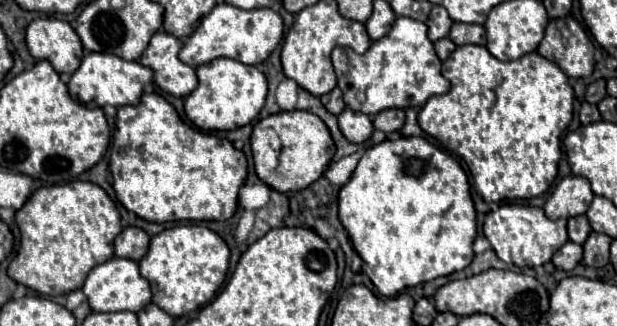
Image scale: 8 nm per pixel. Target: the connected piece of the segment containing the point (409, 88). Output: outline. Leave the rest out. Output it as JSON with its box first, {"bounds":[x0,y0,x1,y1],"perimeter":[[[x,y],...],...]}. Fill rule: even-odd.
{"bounds":[331,16,449,116],"perimeter":[[[399,16],[389,34],[375,40],[365,54],[357,54],[351,48],[335,48],[331,58],[345,104],[351,110],[369,116],[387,108],[423,106],[427,98],[449,90],[449,82],[441,74],[441,62],[433,50],[433,42],[427,38],[427,26],[413,18]]]}

